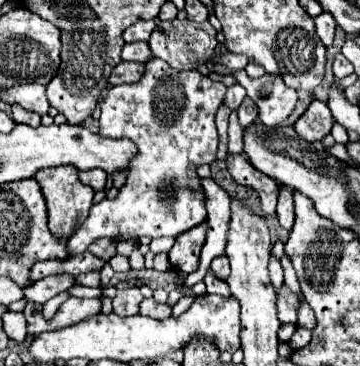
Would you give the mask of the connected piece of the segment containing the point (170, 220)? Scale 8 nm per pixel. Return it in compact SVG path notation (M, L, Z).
M151 57L151 61L145 63L145 73L139 83L129 85L117 85L111 87L101 101L101 117L99 117L99 135L113 137L113 139L131 139L139 147L139 155L131 159L131 171L125 171L127 181L119 189L119 193L113 199L103 199L95 203L89 211L87 221L73 233L73 237L67 241L67 253L69 257L85 253L89 245L97 239L109 237L117 239L119 235L129 237L163 237L171 235L177 237L179 233L199 225L207 219L207 209L203 203L203 187L201 179L197 175L197 167L203 163L213 163L217 157L217 125L215 125L215 113L223 105L227 87L221 81L213 81L209 75L201 75L199 71L175 71L167 67L161 59Z

